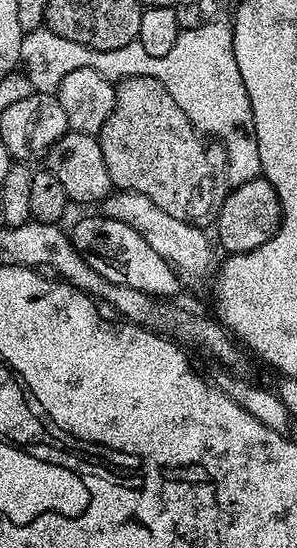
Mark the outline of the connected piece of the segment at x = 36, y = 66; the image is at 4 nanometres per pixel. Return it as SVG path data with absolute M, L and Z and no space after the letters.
M216 20L201 28L180 30L173 52L164 58L149 56L137 40L125 44L125 48L94 50L85 44L73 44L73 40L65 40L65 36L57 36L46 28L24 33L19 56L21 70L27 73L30 89L35 92L43 86L58 91L61 80L77 68L93 68L112 80L136 78L139 74L159 79L195 129L204 135L212 134L223 145L220 147L227 155L227 180L232 187L260 177L261 156L257 156L257 136L251 128L251 101L233 56L233 36L226 21Z

